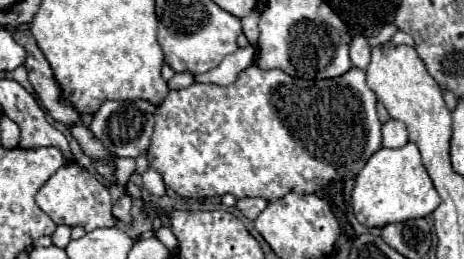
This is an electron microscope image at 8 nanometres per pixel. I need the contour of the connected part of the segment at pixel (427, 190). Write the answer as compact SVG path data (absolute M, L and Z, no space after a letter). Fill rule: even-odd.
M406 143L400 149L378 149L360 169L352 189L352 209L364 227L384 227L388 223L426 217L438 205L440 195L436 193L414 143Z

